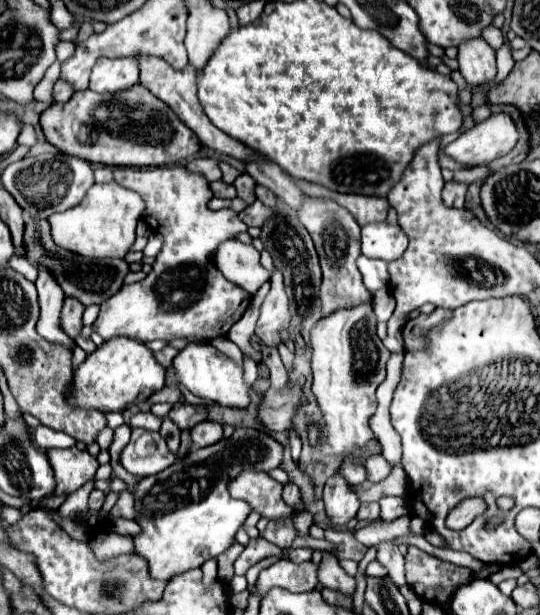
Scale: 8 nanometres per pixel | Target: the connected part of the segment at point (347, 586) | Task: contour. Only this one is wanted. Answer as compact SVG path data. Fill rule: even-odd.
M322 553L322 563L320 563L320 569L318 569L318 579L324 587L330 587L330 589L338 589L346 595L354 595L354 587L356 587L356 581L354 577L350 577L338 563L338 559L332 555L332 553Z

